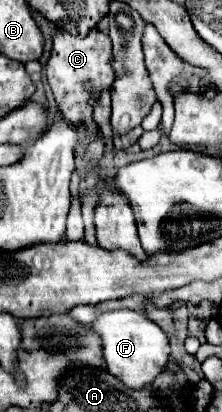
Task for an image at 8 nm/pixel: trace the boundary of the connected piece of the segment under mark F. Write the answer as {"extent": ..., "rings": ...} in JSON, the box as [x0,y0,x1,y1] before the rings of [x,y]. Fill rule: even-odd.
{"extent":[90,308,170,388],"rings":[[[128,308],[98,312],[90,328],[100,336],[102,354],[108,364],[108,372],[118,376],[130,388],[148,386],[170,360],[170,346],[166,334],[142,312]]]}

